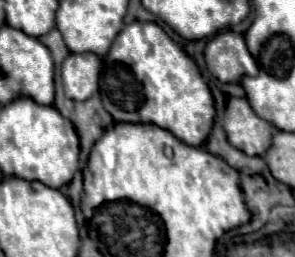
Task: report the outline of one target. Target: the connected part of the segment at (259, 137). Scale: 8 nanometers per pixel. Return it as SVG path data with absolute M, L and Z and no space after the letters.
M230 98L224 130L230 144L248 156L264 156L270 148L272 126L254 114L246 98Z

